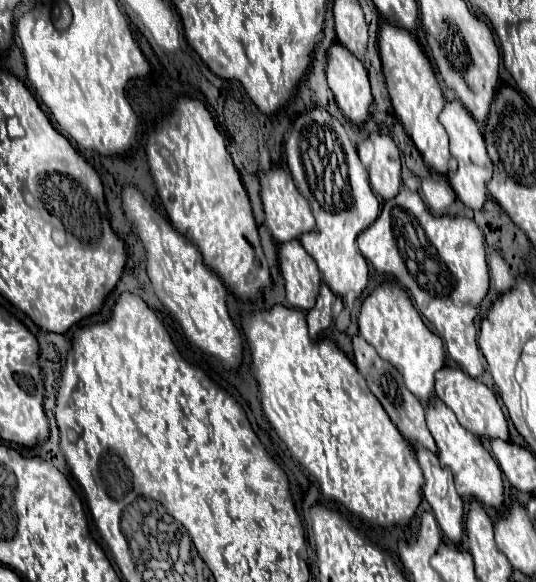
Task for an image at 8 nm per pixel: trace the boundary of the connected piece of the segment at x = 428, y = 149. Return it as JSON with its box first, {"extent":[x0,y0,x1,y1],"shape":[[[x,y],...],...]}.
{"extent":[379,22,453,174],"shape":[[[383,22],[379,28],[379,56],[383,62],[383,76],[393,102],[393,110],[401,120],[405,132],[415,142],[425,164],[429,164],[439,174],[447,174],[449,168],[453,168],[453,160],[449,154],[449,136],[439,122],[445,98],[427,56],[409,30],[389,22]]]}

